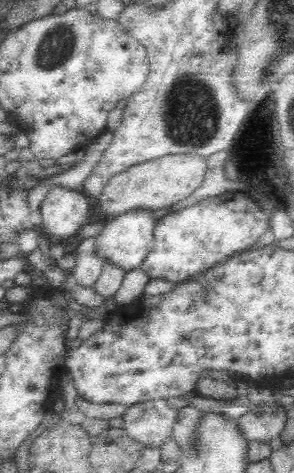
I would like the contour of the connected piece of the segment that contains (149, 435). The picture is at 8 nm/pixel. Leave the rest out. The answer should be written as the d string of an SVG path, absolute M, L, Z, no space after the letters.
M163 399L144 401L129 407L129 411L122 415L122 427L126 428L128 435L145 446L160 446L172 432L176 410L167 405Z

